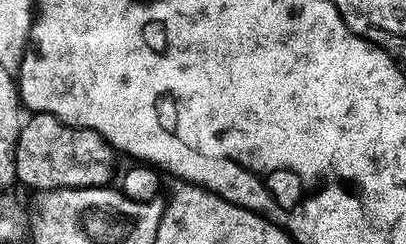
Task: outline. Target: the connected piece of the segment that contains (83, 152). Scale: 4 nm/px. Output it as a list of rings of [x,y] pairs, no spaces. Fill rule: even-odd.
[[[48,112],[29,115],[18,134],[16,179],[28,188],[52,192],[66,188],[102,188],[112,176],[114,149],[92,128],[64,124]]]

